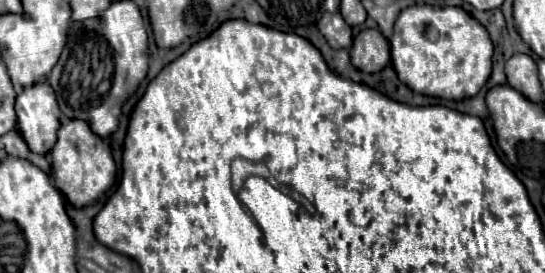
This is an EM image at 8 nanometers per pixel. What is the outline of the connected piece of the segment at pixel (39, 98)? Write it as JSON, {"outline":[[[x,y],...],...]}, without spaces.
{"outline":[[[40,81],[32,87],[26,87],[16,97],[16,115],[18,115],[18,129],[30,151],[46,155],[52,151],[56,143],[56,131],[60,127],[60,107],[56,103],[56,95],[48,81]]]}

